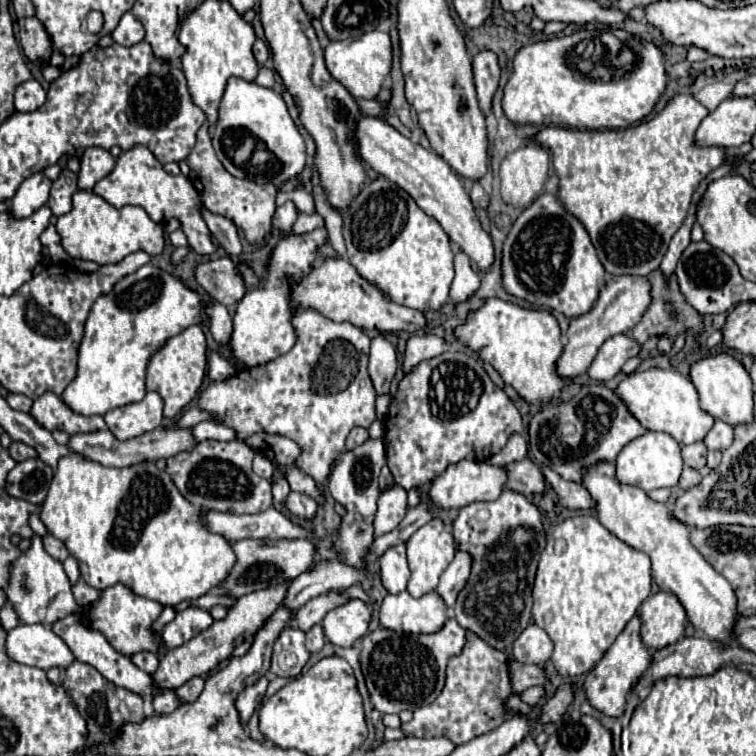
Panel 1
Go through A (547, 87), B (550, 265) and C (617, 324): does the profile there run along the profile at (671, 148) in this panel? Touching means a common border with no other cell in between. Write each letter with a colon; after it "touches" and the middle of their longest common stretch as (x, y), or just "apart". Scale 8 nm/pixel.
A: touches (593, 129)
B: touches (585, 228)
C: touches (627, 274)

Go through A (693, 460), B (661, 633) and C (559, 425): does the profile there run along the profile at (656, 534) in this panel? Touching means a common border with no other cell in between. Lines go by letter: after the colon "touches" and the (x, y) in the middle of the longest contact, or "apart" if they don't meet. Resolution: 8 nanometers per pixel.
A: apart
B: touches (679, 602)
C: touches (592, 464)

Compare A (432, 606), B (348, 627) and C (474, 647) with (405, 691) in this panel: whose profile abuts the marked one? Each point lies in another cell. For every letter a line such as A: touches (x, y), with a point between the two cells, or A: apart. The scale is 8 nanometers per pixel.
A: touches (415, 633)
B: touches (361, 637)
C: touches (445, 675)

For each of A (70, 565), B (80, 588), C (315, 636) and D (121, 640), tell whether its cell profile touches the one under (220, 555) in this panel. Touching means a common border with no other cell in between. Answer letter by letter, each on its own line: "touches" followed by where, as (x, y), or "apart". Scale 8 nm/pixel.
A: touches (77, 564)
B: touches (90, 585)
C: apart
D: touches (133, 592)

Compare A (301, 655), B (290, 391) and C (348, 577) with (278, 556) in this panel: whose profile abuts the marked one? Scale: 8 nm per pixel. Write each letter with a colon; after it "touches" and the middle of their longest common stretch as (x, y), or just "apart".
A: apart
B: apart
C: touches (304, 572)

